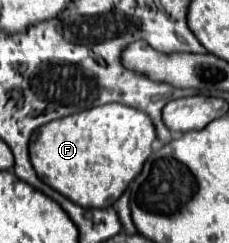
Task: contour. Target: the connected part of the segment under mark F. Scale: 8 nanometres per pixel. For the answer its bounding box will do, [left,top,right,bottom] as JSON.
[30,104,154,208]

